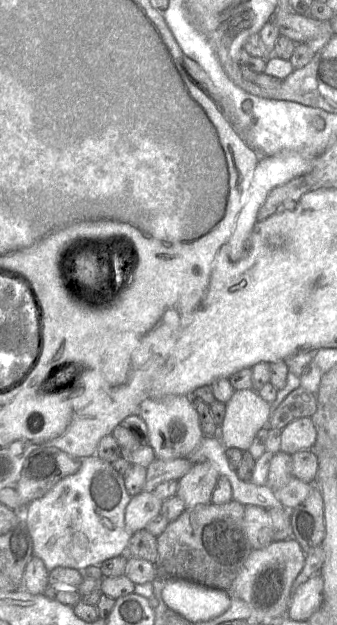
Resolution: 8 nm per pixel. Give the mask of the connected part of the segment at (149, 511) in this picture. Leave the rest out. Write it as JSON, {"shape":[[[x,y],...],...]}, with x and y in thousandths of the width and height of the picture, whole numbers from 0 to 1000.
{"shape":[[[421,786],[389,795],[371,814],[371,846],[392,854],[427,846],[448,830],[475,822],[481,805],[454,787]]]}

